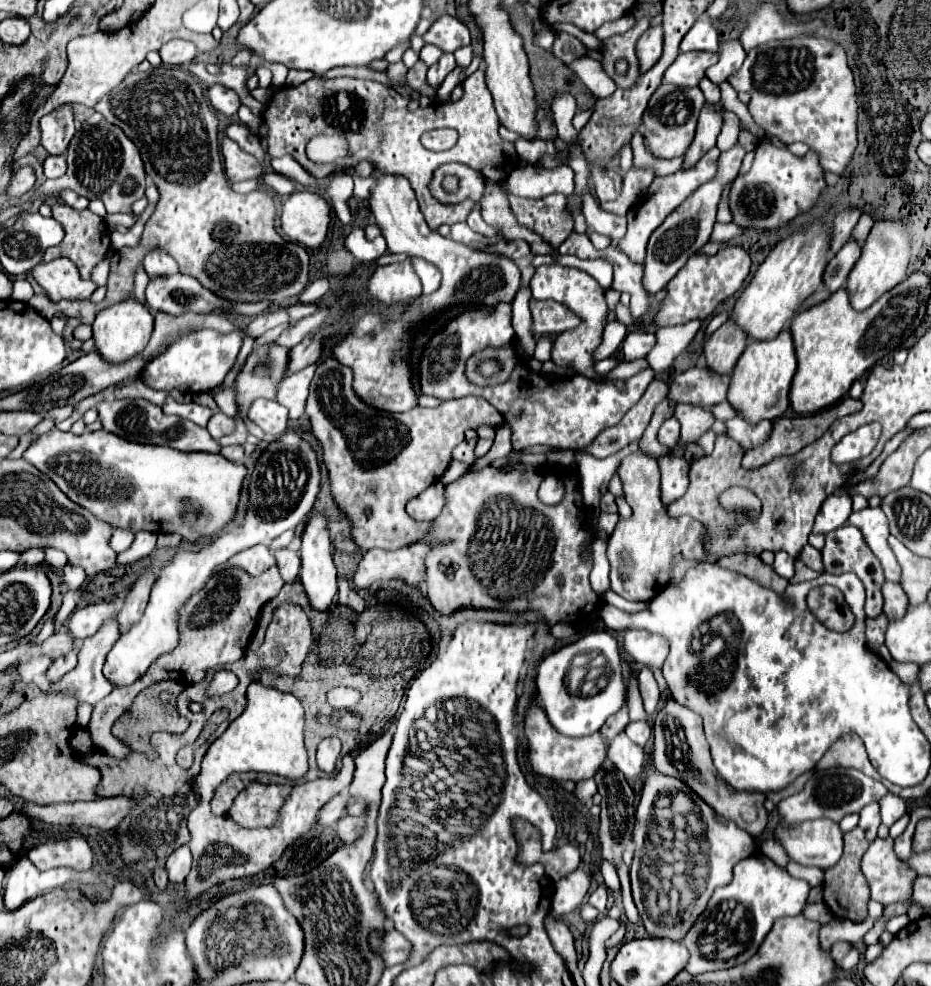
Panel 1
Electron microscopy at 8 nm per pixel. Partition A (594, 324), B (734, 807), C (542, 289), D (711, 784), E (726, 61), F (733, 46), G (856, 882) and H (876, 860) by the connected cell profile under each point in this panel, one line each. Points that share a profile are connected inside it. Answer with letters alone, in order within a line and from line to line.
A C
B D
E F
G
H

